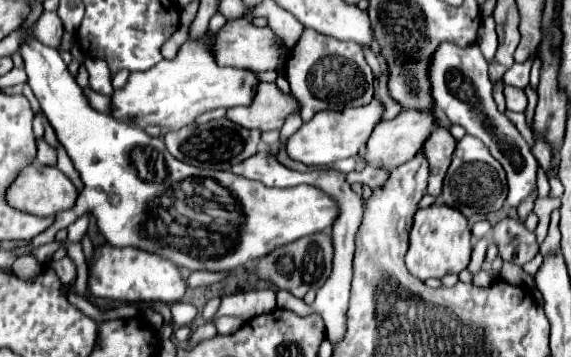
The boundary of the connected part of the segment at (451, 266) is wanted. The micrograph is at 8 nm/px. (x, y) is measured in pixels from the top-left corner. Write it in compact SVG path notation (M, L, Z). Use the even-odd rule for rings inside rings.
M435 203L427 209L415 213L409 251L407 251L407 269L417 279L425 281L429 277L441 279L447 273L461 273L471 257L471 227L467 219L449 205Z

